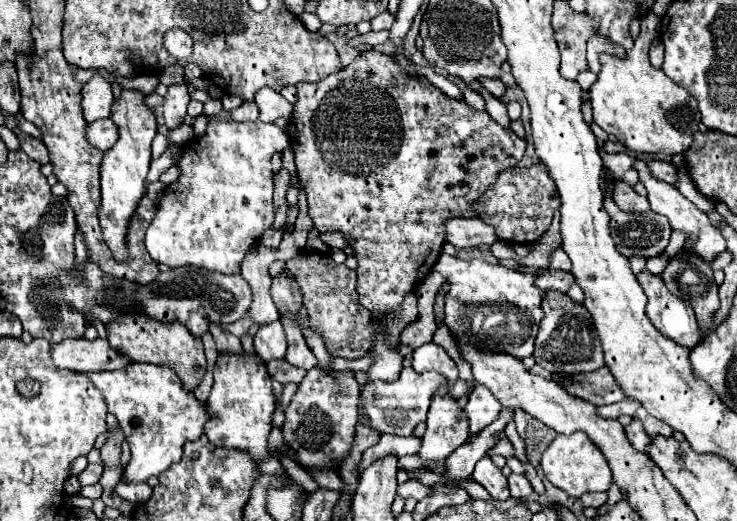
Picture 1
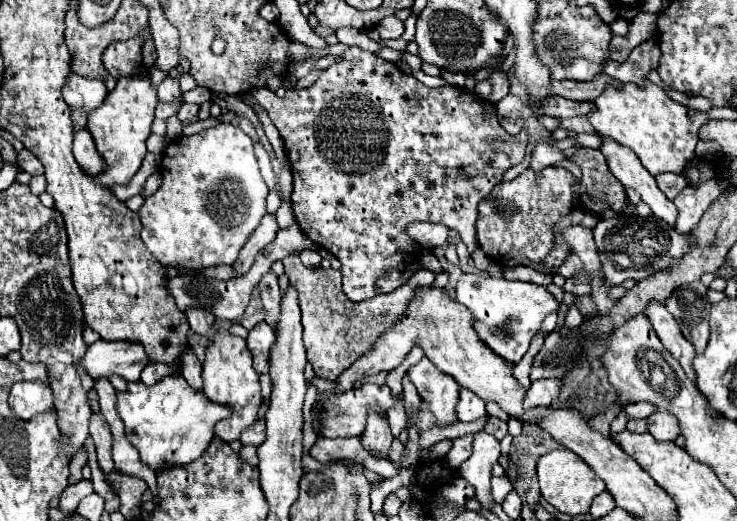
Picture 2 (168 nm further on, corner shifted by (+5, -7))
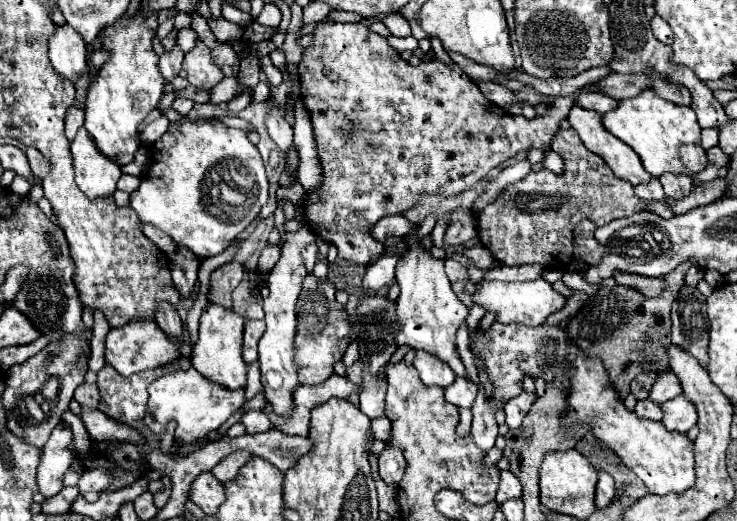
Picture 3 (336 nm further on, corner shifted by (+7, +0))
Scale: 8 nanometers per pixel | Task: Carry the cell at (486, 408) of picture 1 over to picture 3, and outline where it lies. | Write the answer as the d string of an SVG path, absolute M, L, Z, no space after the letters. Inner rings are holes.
M456 378L456 382L452 386L448 386L446 390L446 400L458 408L472 408L474 400L476 400L476 384L472 384L466 378Z

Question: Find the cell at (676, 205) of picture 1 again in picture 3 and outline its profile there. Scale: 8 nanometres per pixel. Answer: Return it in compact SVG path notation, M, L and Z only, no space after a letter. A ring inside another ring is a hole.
M574 106L572 112L568 114L568 122L578 132L582 142L594 154L604 158L604 162L612 168L616 178L626 180L630 184L642 184L646 180L652 180L652 176L640 164L636 152L632 152L632 148L628 148L628 144L624 144L622 140L612 136L602 126L602 116L598 112Z

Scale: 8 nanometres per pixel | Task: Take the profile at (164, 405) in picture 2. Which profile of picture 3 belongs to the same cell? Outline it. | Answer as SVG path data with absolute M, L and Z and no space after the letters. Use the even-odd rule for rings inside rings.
M194 368L168 372L168 376L154 380L148 392L150 392L148 416L144 418L148 430L154 434L162 434L166 424L174 420L178 424L176 442L180 446L188 446L188 444L198 442L200 438L206 438L208 432L218 430L230 418L230 414L236 412L244 404L244 390L226 390L218 384L212 384Z

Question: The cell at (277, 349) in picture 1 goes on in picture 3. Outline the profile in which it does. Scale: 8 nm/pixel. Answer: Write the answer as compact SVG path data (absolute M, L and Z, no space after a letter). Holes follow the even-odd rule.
M248 320L244 328L244 350L242 356L250 364L258 358L258 340L264 334L264 320Z

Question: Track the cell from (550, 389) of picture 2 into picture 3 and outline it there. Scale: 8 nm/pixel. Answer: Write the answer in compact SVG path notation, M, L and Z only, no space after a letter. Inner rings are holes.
M522 392L520 396L508 400L506 406L504 406L504 412L506 412L506 424L508 424L510 428L518 428L518 426L522 424L522 418L528 414L528 410L530 410L530 406L534 404L536 398L538 398L538 396L536 396L534 392L532 392L532 394Z

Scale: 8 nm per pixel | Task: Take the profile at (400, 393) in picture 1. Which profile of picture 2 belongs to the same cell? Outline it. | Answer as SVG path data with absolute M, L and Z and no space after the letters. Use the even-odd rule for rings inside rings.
M362 385L360 389L350 389L346 393L330 395L326 399L318 399L318 407L322 407L322 429L320 433L324 437L336 439L336 437L360 437L366 425L366 413L368 409L374 409L382 415L396 403L396 397L390 393L386 385Z

